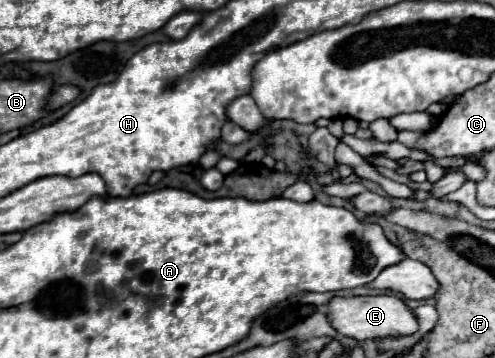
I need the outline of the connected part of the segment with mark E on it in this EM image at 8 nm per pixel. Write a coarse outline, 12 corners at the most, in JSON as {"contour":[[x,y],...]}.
{"contour":[[334,296],[330,324],[354,340],[412,334],[396,296]]}

